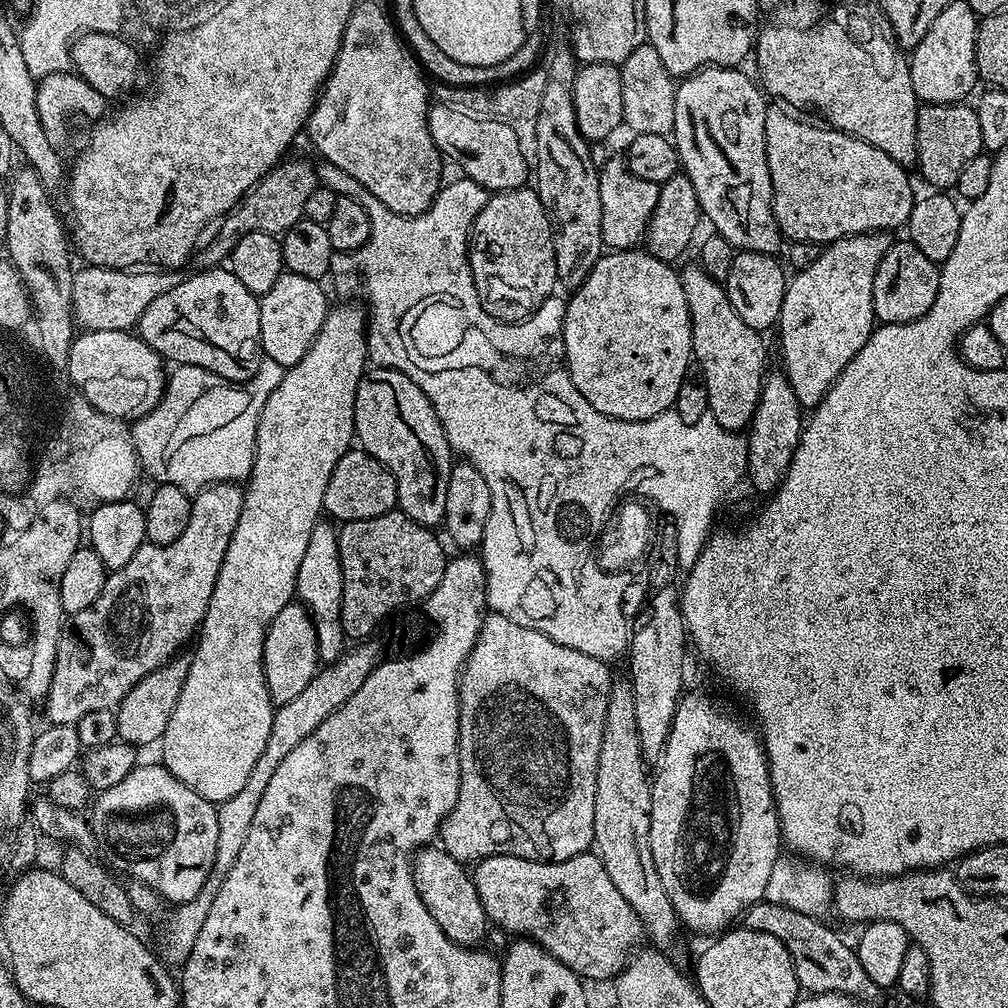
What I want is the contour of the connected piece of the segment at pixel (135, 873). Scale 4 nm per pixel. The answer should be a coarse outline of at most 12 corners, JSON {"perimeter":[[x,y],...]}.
{"perimeter":[[160,762],[90,808],[95,847],[172,906],[200,893],[217,805]]}

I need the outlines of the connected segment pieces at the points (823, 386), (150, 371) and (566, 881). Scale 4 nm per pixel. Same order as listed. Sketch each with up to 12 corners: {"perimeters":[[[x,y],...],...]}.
{"perimeters":[[[882,232],[827,245],[789,279],[782,371],[822,402],[877,323]],[[81,331],[67,379],[125,422],[164,398],[165,361],[131,331]],[[589,850],[475,861],[489,921],[585,981],[642,925]]]}

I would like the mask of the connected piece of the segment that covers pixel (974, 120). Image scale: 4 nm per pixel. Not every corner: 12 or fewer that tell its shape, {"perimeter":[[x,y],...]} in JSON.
{"perimeter":[[975,107],[916,109],[915,167],[932,190],[952,190],[985,151]]}

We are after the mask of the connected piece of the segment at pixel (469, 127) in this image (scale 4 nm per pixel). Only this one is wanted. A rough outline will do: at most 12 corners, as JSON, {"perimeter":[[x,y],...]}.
{"perimeter":[[436,102],[441,157],[489,193],[523,188],[530,160],[513,125]]}

